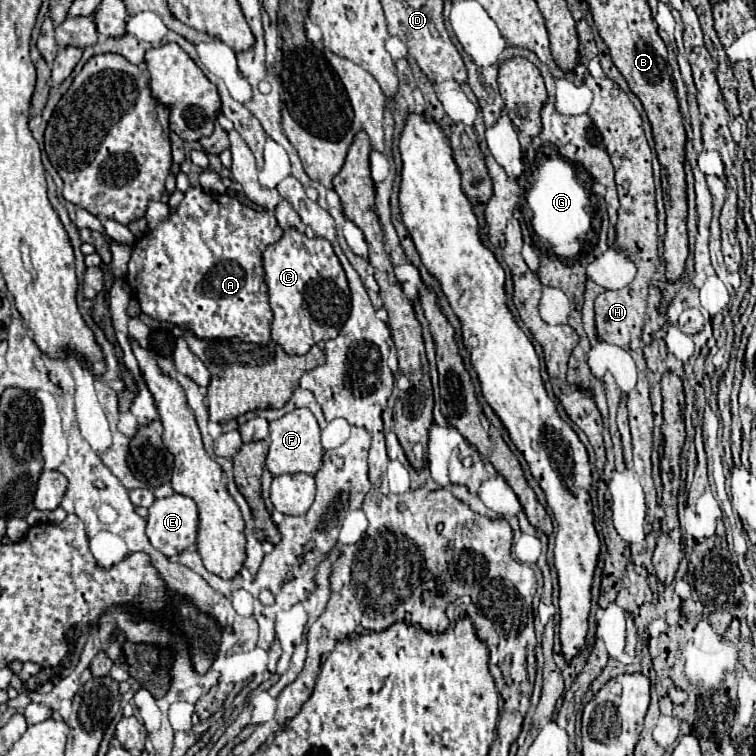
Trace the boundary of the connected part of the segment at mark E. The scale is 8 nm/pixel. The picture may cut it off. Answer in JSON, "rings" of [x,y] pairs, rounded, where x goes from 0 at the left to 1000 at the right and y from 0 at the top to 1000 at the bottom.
{"rings":[[[231,652],[218,660],[205,660],[197,671],[194,710],[205,726],[229,739],[258,718],[261,692],[258,663]]]}

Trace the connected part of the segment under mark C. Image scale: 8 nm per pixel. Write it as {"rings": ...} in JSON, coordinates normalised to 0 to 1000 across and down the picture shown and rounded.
{"rings":[[[390,300],[377,303],[374,313],[348,332],[348,372],[353,377],[353,393],[361,411],[358,448],[372,456],[380,470],[403,470],[414,456],[443,448],[456,422],[462,419],[464,385],[459,366],[446,337],[440,335],[438,321],[427,313],[406,313]]]}

